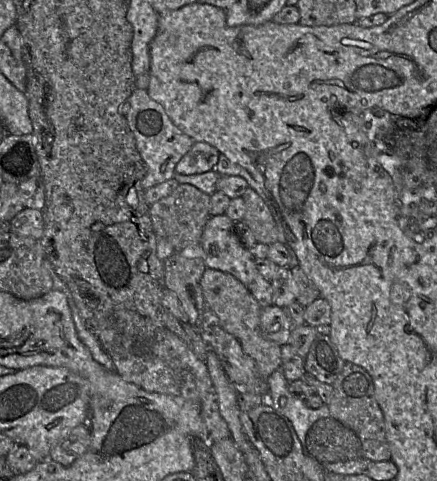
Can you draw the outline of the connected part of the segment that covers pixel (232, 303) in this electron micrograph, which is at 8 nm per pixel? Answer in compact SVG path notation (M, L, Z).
M205 269L201 278L201 289L207 310L212 314L214 321L239 341L243 352L254 360L260 376L267 380L281 366L281 347L279 343L262 336L261 307L256 299L233 275L216 269Z

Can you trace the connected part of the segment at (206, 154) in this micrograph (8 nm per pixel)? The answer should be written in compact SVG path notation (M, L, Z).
M195 142L192 148L181 158L175 172L183 175L201 174L214 170L220 152L206 142Z

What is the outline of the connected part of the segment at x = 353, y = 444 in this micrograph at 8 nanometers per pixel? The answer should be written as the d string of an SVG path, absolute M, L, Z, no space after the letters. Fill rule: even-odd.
M334 418L315 421L307 431L309 455L320 463L347 462L362 457L359 437Z

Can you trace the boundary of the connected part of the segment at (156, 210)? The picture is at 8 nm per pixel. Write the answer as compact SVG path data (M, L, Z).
M179 184L169 196L150 205L152 226L157 238L168 240L175 252L201 244L205 225L211 216L210 198L211 196L191 184Z

